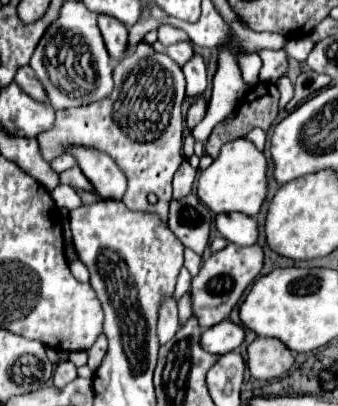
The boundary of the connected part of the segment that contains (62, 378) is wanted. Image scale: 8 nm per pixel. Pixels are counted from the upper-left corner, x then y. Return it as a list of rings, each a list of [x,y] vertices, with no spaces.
[[[66,360],[60,366],[56,366],[52,378],[54,378],[54,386],[62,388],[62,386],[66,386],[68,382],[72,382],[76,378],[76,366],[70,360]]]

